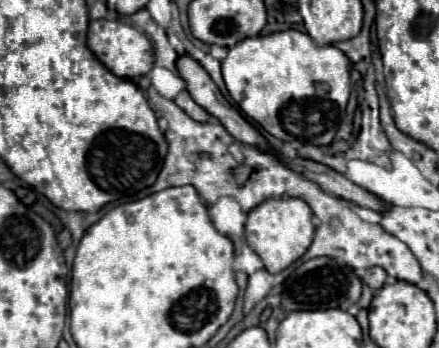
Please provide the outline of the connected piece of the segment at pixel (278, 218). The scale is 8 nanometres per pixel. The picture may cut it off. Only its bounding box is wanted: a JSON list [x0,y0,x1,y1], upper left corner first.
[246,198,314,272]

